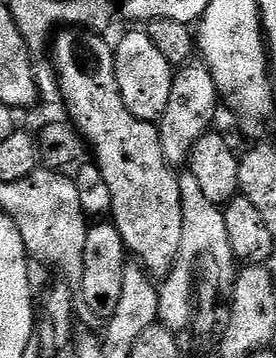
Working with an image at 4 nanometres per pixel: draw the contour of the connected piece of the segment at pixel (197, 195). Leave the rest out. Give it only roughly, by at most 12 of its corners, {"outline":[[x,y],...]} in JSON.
{"outline":[[180,172],[181,253],[160,284],[158,322],[190,328],[195,265],[233,267],[224,210]]}

